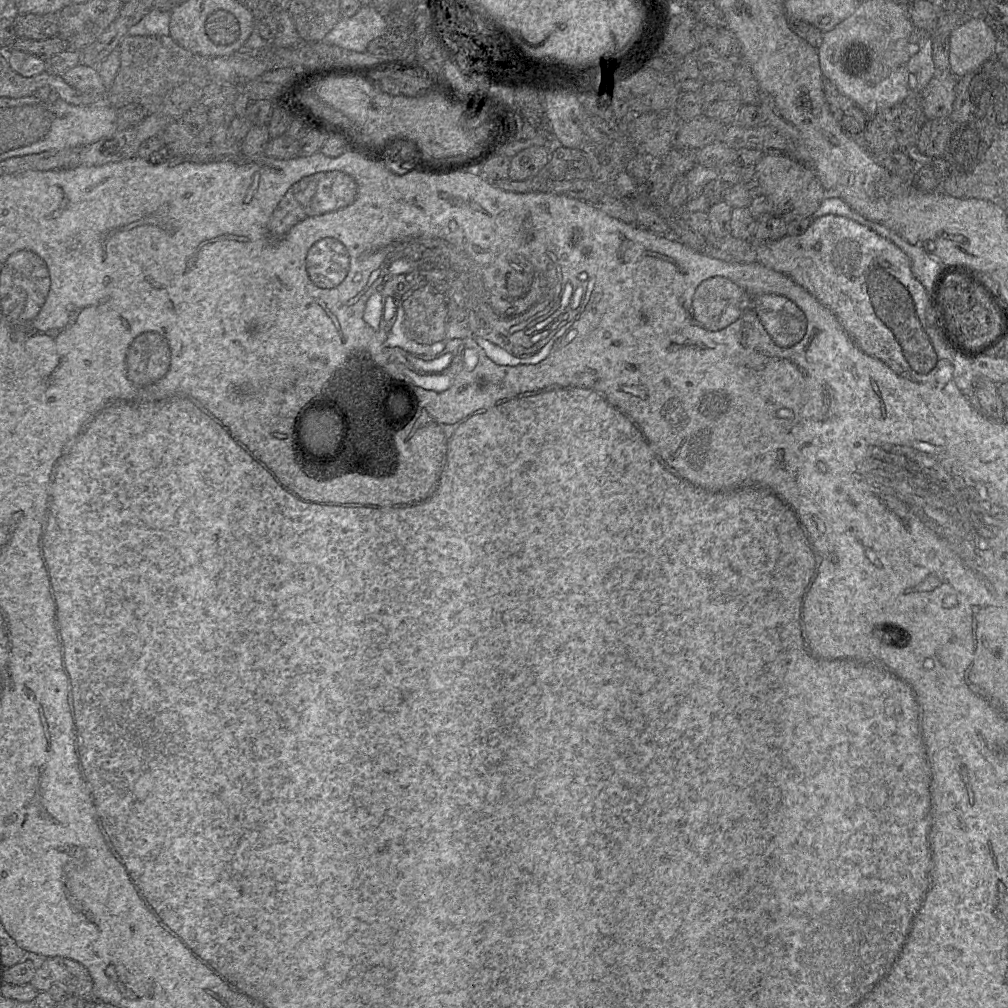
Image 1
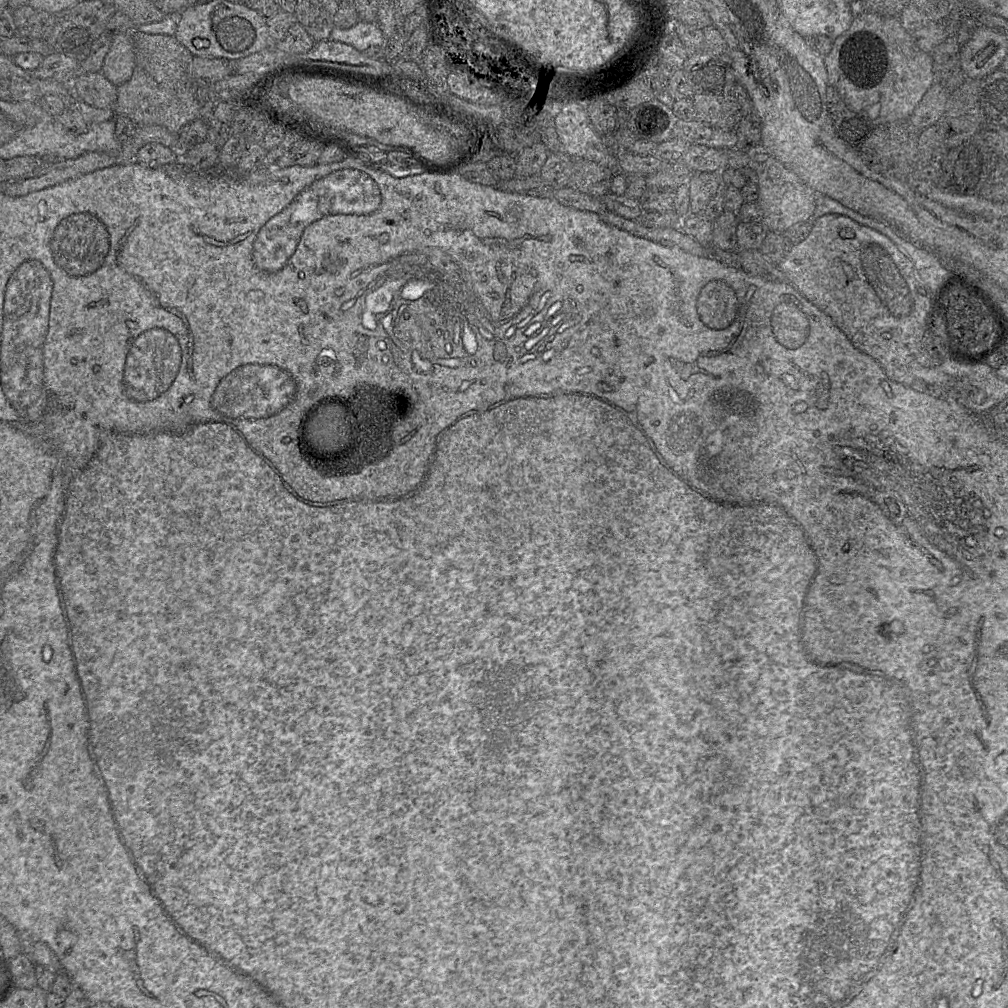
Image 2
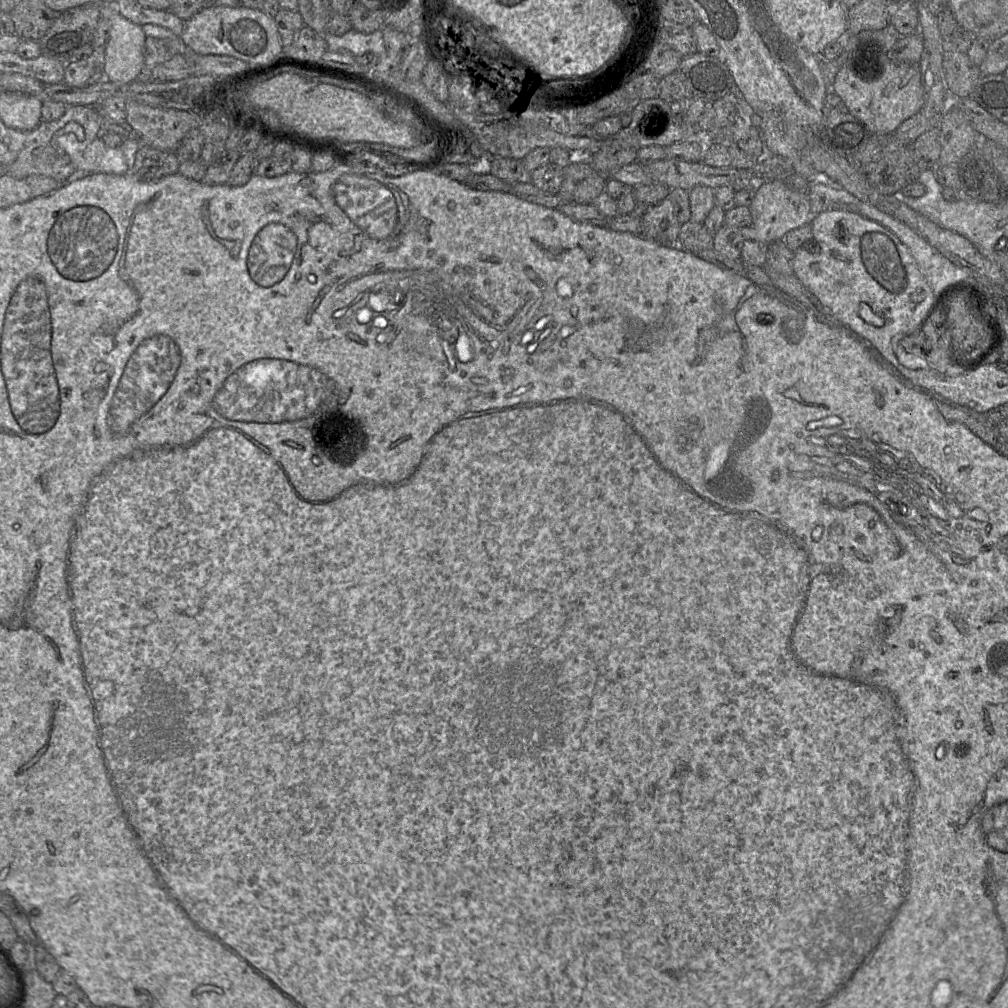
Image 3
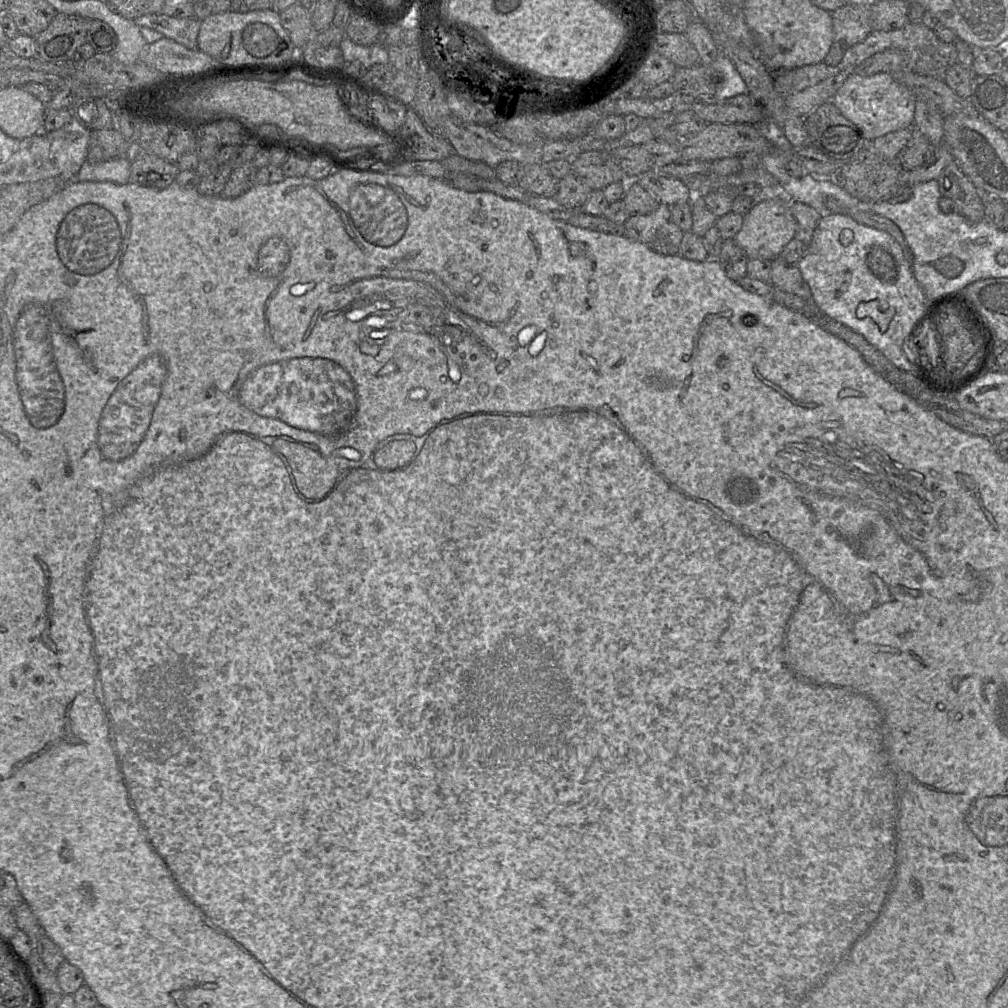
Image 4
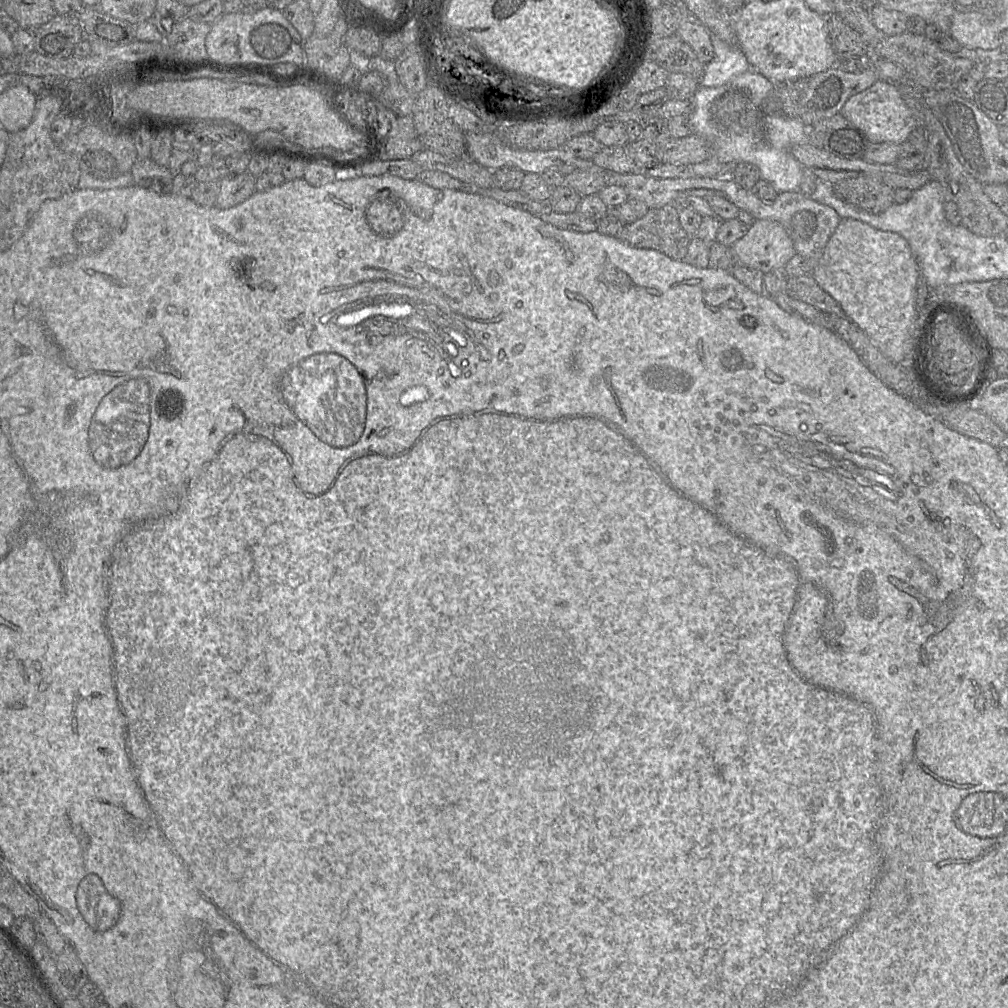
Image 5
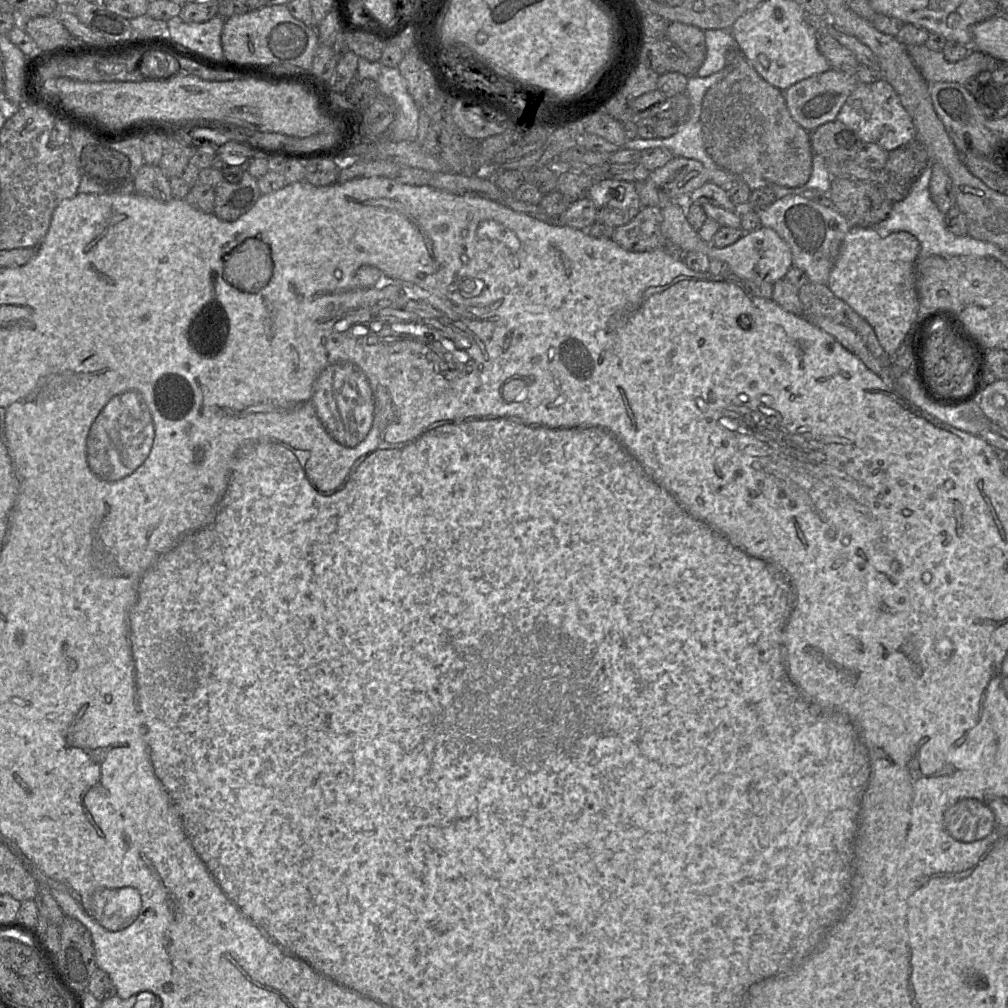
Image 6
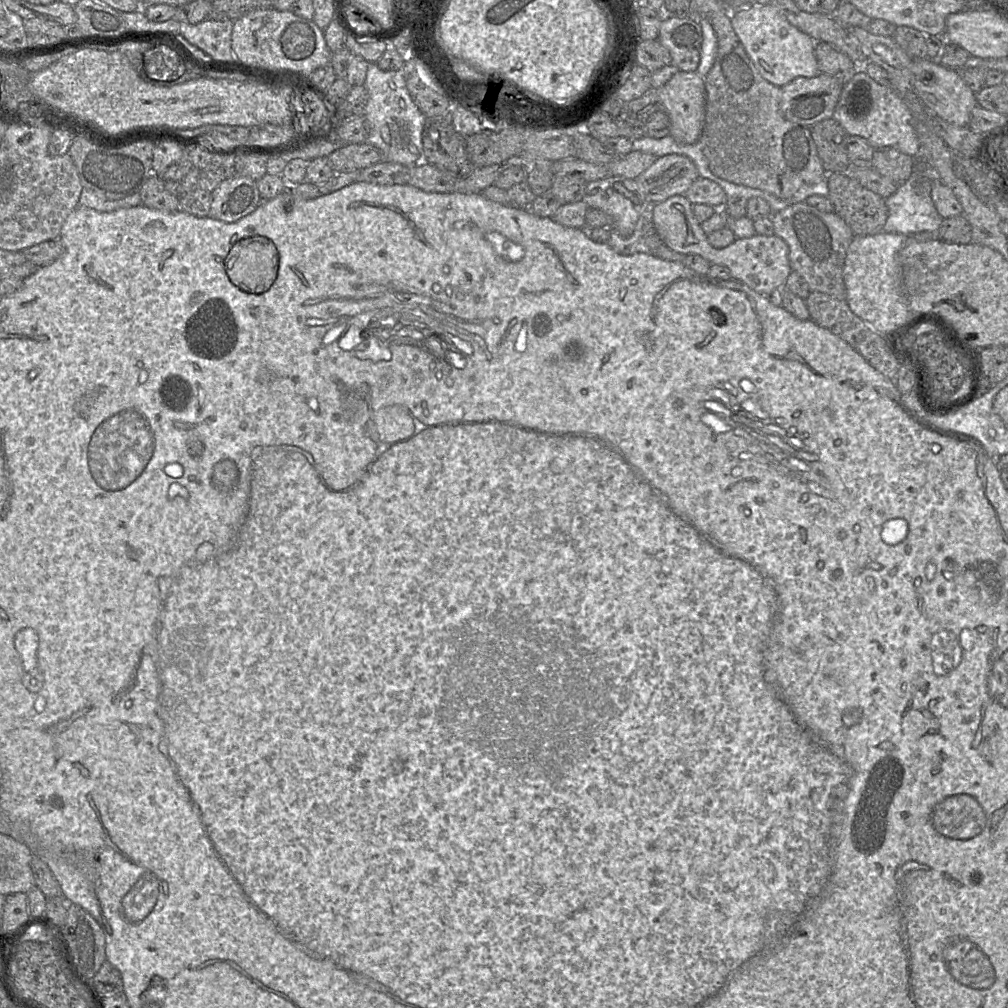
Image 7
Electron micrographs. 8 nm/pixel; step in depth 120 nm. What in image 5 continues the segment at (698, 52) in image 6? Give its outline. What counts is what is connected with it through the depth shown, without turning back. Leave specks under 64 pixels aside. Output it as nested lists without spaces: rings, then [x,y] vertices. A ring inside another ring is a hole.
[[[693,17],[685,18],[672,35],[678,35],[690,45],[698,59],[708,64],[714,57],[711,33]]]

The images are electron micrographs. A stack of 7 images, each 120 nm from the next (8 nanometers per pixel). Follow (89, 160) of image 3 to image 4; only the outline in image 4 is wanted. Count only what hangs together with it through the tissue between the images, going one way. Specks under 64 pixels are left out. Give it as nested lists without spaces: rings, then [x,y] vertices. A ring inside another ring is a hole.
[[[117,157],[96,163],[85,161],[77,174],[78,181],[97,180],[97,182],[117,184],[128,183],[129,176],[130,160],[127,157]]]

